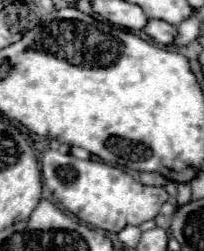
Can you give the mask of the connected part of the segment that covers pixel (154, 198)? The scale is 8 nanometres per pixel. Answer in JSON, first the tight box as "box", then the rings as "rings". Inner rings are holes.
{"box":[41,151,169,233],"rings":[[[45,151],[41,159],[41,175],[45,185],[51,189],[53,197],[69,211],[75,213],[83,223],[117,233],[125,225],[141,225],[143,221],[155,219],[161,205],[169,199],[163,187],[143,185],[135,181],[121,167],[103,161],[83,161],[73,155],[63,155],[59,151]]]}

